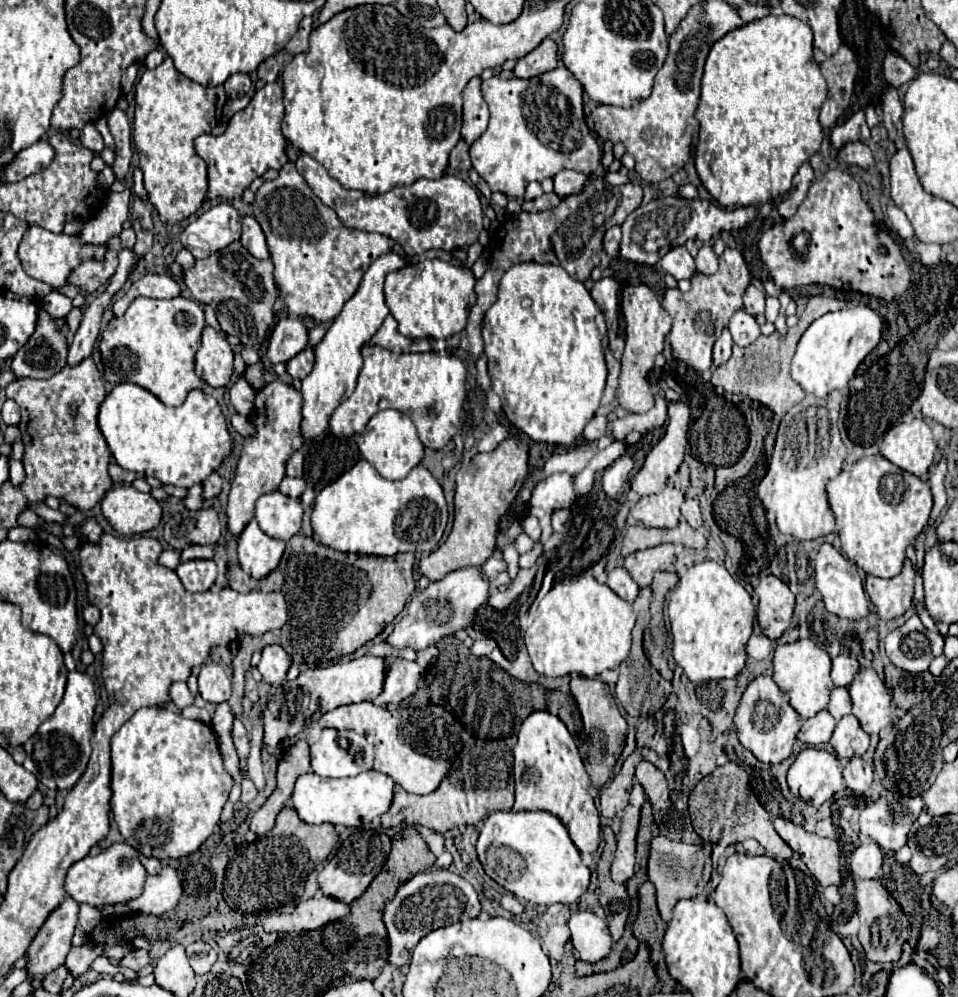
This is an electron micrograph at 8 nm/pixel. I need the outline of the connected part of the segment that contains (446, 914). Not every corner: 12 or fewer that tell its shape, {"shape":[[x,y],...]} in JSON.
{"shape":[[425,870],[383,910],[391,966],[429,932],[475,918],[475,888]]}

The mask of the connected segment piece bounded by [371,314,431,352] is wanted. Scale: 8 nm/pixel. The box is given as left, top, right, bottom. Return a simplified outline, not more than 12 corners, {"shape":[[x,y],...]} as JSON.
{"shape":[[389,314],[373,346],[391,352],[429,352],[431,340],[409,340]]}

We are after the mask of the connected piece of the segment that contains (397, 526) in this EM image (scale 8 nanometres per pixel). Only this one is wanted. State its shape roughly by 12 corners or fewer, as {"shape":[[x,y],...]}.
{"shape":[[359,460],[317,494],[339,552],[433,552],[447,502],[423,464],[385,480]]}

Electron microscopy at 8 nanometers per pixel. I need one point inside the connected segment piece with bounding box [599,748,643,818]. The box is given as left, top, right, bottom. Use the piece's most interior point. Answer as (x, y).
(614, 796)

